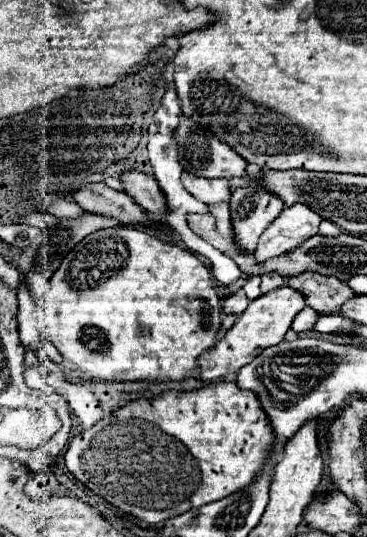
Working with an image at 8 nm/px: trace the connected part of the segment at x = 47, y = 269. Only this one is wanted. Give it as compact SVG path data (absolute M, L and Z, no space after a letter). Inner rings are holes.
M85 212L81 218L57 218L57 224L49 230L45 230L43 234L43 244L41 246L29 246L29 252L21 254L21 266L17 266L21 270L21 274L25 274L25 280L29 282L29 290L33 294L43 294L49 288L49 278L55 274L55 270L59 268L61 260L65 258L65 254L77 244L81 242L87 234L97 232L101 228L119 228L121 222L115 218L107 218L107 216L99 216L99 214L89 214Z

